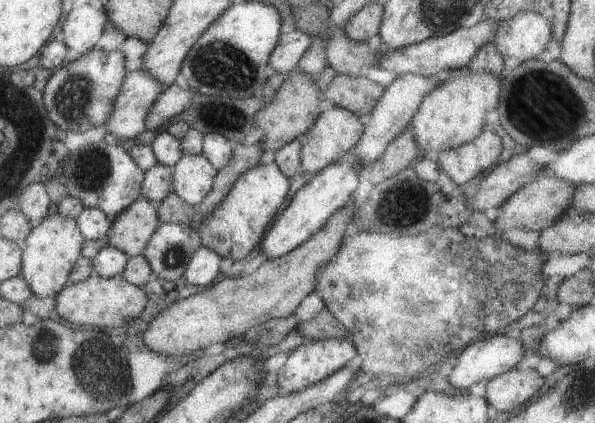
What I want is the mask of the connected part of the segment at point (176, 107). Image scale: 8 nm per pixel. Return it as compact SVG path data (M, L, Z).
M171 83L151 104L145 118L145 129L156 131L177 114L181 114L191 104L192 92Z

